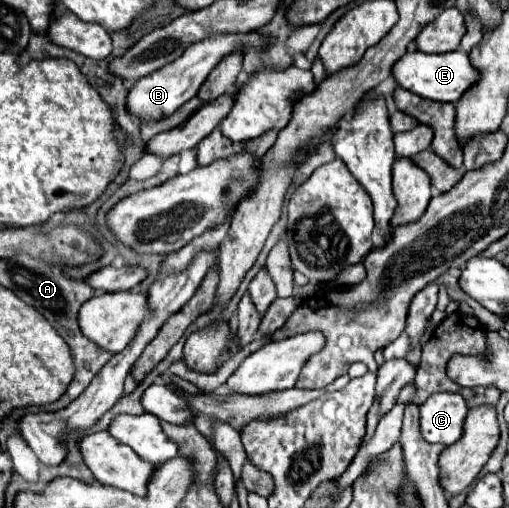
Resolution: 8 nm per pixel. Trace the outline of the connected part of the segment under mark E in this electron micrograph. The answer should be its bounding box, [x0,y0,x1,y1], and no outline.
[392,50,480,102]

